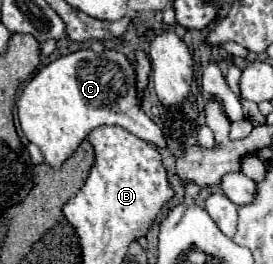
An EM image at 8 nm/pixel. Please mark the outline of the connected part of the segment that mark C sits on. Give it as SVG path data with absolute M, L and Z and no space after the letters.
M82 49L58 57L38 71L22 89L16 109L26 139L40 147L44 161L58 169L88 133L102 125L120 125L156 147L166 147L162 129L142 111L136 97L136 73L120 51L94 53Z

